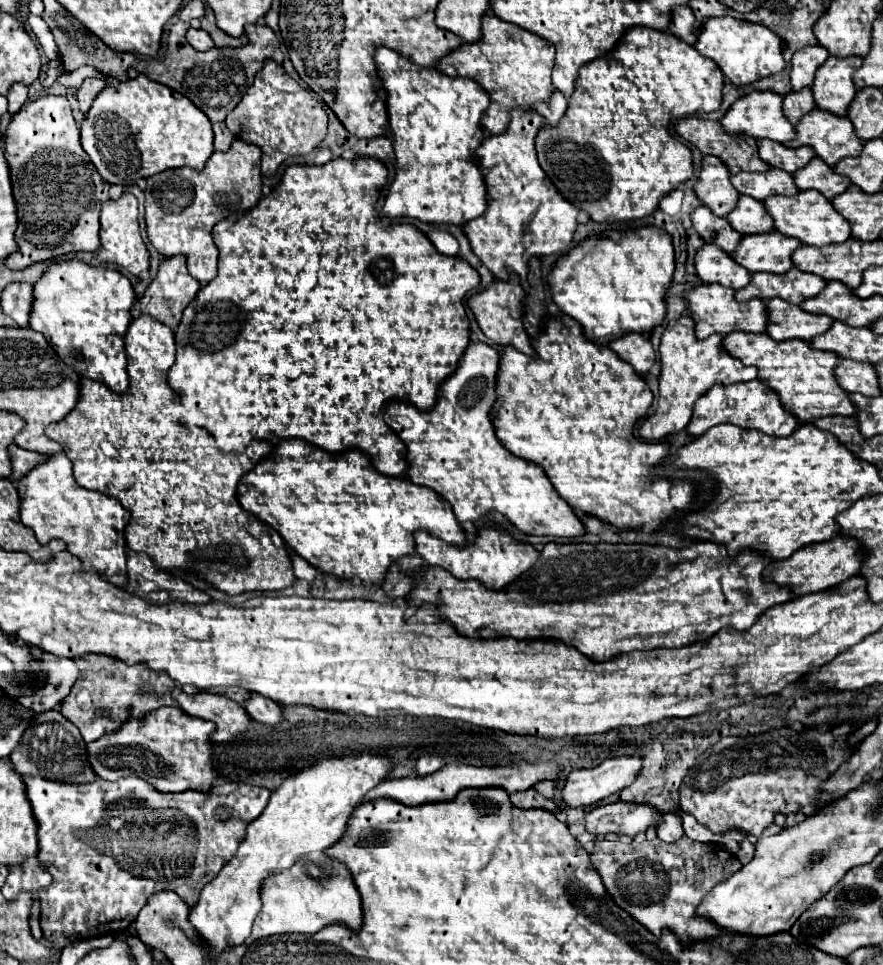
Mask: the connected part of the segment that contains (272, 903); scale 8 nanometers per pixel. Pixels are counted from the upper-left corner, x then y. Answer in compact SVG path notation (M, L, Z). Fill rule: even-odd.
M313 852L299 858L293 868L279 874L271 874L261 888L263 908L253 922L253 938L273 934L315 934L331 924L341 924L349 930L361 930L363 910L361 894L349 874L349 868L337 858L329 858L325 852Z

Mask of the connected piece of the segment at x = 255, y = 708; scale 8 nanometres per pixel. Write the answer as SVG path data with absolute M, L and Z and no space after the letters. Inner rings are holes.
M253 694L253 698L247 702L245 710L249 712L249 716L257 722L269 724L269 726L277 726L283 720L283 712L281 706L277 702L273 702L271 698Z

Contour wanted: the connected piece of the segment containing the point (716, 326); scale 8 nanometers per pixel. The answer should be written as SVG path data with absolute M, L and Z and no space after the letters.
M703 284L697 286L693 290L689 290L687 294L687 302L689 302L689 310L691 316L695 320L695 332L697 338L703 340L709 334L729 334L733 330L743 330L743 332L765 332L765 326L769 326L769 308L765 300L753 298L747 304L739 304L735 300L735 292L717 284Z

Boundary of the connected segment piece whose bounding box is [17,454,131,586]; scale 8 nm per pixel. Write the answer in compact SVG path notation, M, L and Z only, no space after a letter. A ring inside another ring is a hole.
M55 454L49 462L27 472L17 482L17 492L21 496L21 522L33 528L41 544L61 538L67 542L67 550L81 558L85 568L95 568L107 582L117 586L127 584L127 544L123 530L131 514L115 498L77 486L65 454Z

